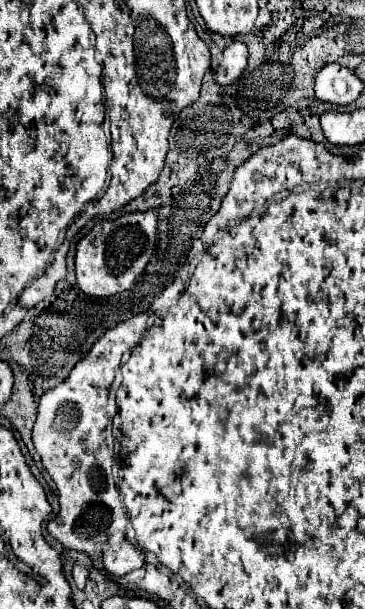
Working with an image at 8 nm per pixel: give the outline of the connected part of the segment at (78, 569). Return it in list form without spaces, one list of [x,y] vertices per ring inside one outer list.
[[[76,562],[72,574],[74,574],[76,586],[78,586],[80,590],[84,590],[84,588],[86,588],[86,582],[88,582],[88,568],[86,568],[82,562]]]

